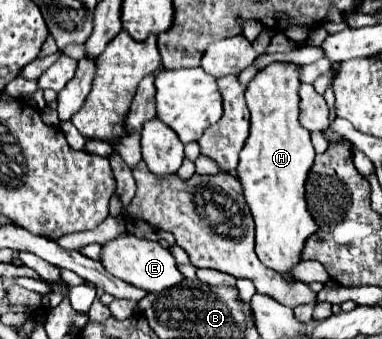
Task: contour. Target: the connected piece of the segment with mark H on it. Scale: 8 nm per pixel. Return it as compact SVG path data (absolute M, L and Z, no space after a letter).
M275 61L249 81L245 101L251 111L251 131L237 167L245 201L255 217L257 255L267 267L285 273L289 279L293 279L291 267L299 263L307 237L317 231L317 223L305 203L305 179L313 165L315 149L309 129L299 123L299 87L301 65L297 63Z

